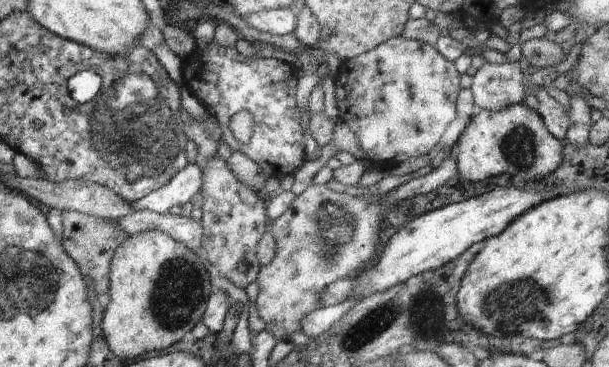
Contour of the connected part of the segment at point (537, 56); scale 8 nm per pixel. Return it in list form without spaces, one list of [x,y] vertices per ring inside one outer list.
[[[546,37],[525,41],[522,48],[522,55],[529,61],[528,64],[538,70],[557,66],[567,55],[564,49]]]

